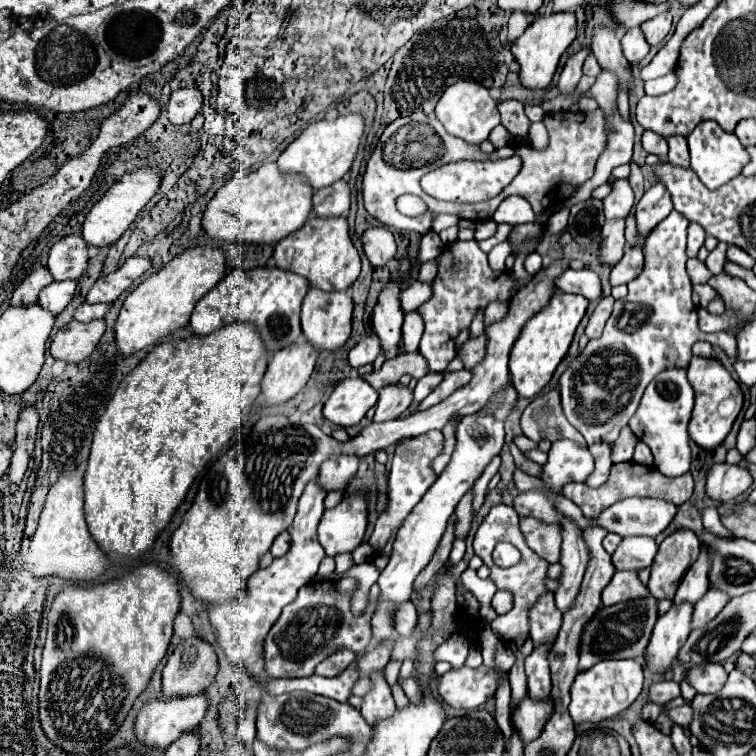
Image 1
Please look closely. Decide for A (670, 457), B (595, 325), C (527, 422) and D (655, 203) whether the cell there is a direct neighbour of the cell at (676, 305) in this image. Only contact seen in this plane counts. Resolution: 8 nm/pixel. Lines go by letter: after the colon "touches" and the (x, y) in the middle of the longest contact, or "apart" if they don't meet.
A: touches (647, 386)
B: touches (605, 323)
C: touches (567, 418)
D: touches (658, 223)

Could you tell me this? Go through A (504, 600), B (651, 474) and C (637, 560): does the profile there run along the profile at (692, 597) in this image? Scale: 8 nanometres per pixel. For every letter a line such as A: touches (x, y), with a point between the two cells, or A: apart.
A: apart
B: apart
C: apart

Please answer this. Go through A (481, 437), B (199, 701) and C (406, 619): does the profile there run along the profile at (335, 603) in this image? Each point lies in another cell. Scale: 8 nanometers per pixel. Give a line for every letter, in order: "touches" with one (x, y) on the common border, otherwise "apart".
A: touches (373, 612)
B: apart
C: apart

